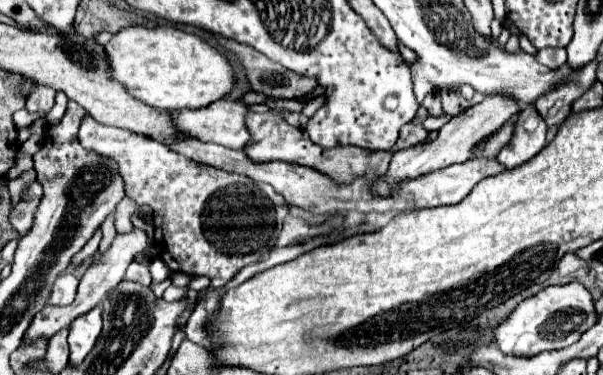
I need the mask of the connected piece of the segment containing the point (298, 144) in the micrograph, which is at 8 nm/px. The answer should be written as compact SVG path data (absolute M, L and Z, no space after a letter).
M276 111L248 113L246 125L250 131L250 143L246 145L244 151L250 159L256 159L258 163L286 161L286 163L306 165L324 175L330 175L330 179L334 179L336 183L352 183L356 177L366 177L368 181L374 181L376 177L382 177L388 171L392 151L368 151L356 145L342 145L342 147L332 147L332 149L318 147L316 143L310 141L306 131L288 125L282 113L276 113Z

